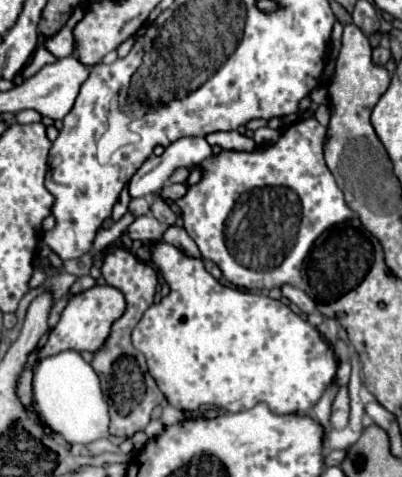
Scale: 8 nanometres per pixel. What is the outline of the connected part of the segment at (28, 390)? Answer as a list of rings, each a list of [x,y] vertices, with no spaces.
[[[96,285],[92,289],[86,289],[78,295],[74,295],[66,309],[62,311],[62,317],[58,321],[58,325],[50,331],[50,337],[46,341],[46,345],[42,349],[34,349],[30,355],[28,355],[28,361],[24,365],[24,371],[20,373],[18,377],[18,387],[16,387],[16,395],[18,399],[22,401],[22,405],[32,411],[36,415],[36,409],[34,409],[34,403],[32,403],[32,387],[30,387],[30,381],[32,381],[32,371],[34,371],[34,365],[36,361],[44,359],[44,357],[50,357],[50,355],[56,355],[56,353],[62,353],[62,351],[68,351],[68,349],[74,349],[74,351],[100,351],[110,335],[110,327],[116,319],[120,319],[126,311],[126,299],[122,295],[120,289],[112,287],[112,285]]]

